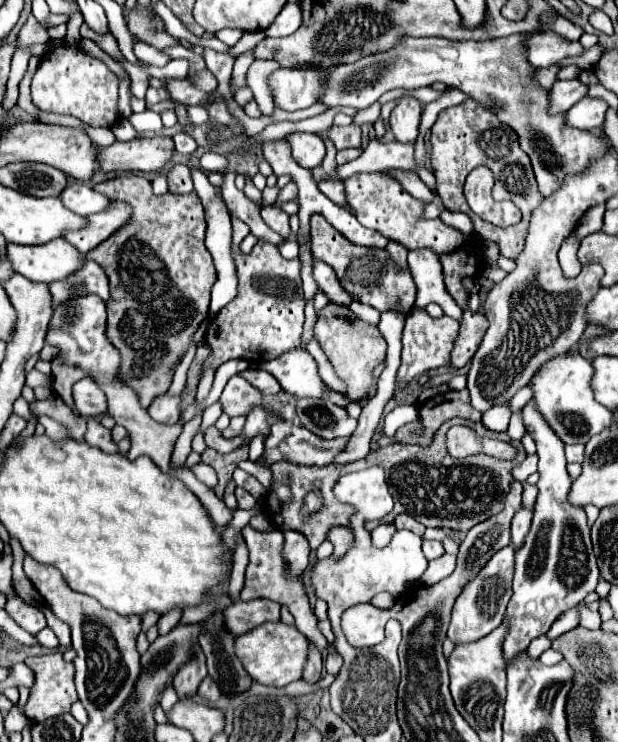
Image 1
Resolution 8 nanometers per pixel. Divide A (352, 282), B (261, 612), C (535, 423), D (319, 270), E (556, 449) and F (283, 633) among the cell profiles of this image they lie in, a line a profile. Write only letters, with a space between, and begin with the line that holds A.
A
B
C E
D
F

